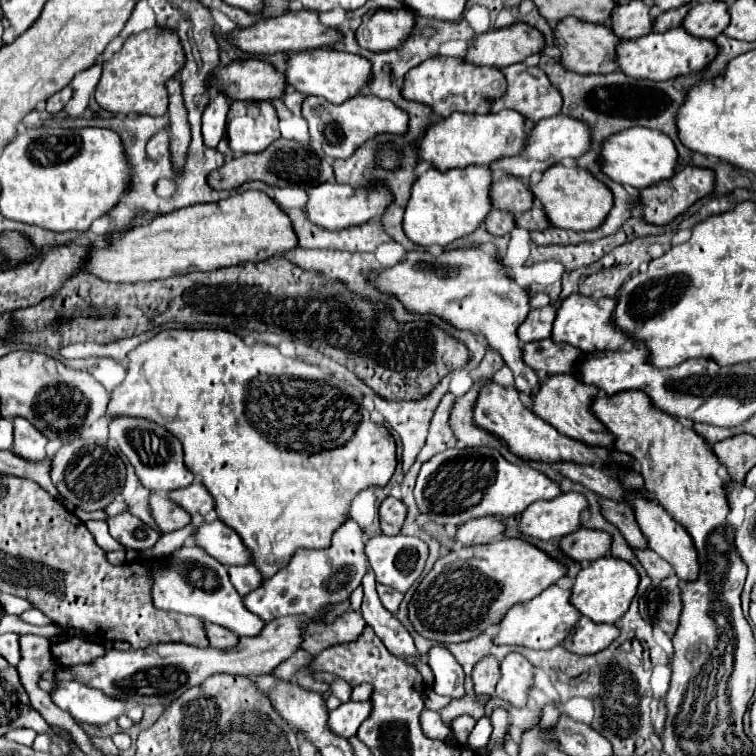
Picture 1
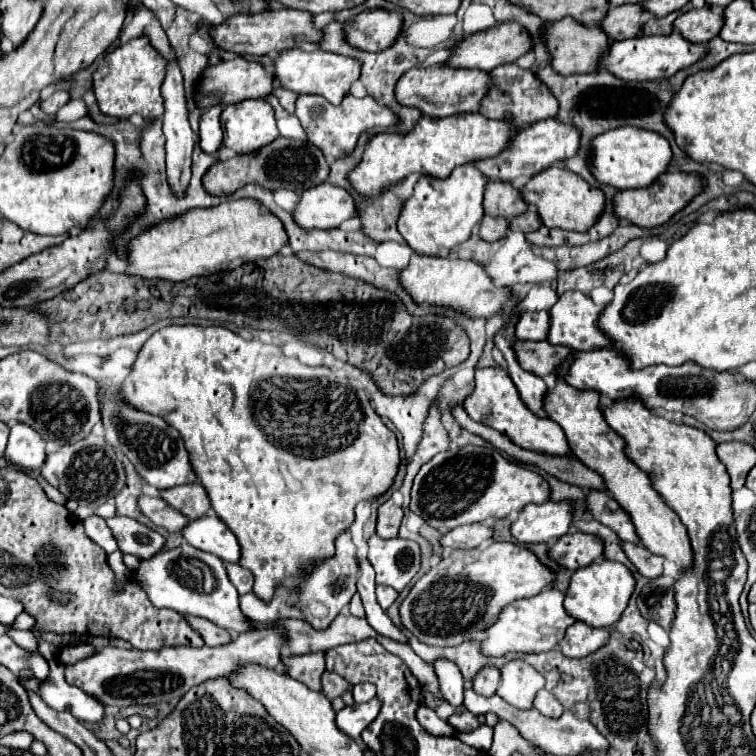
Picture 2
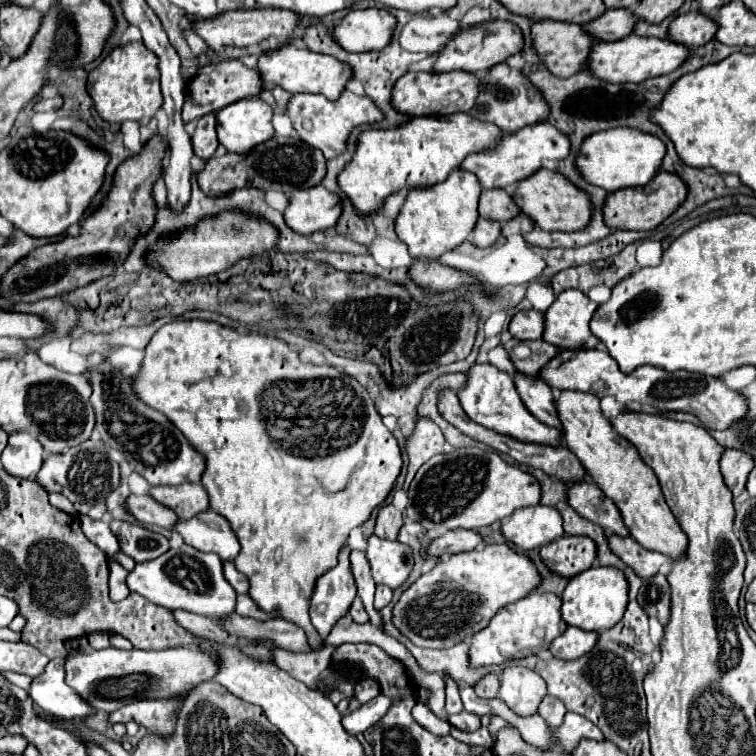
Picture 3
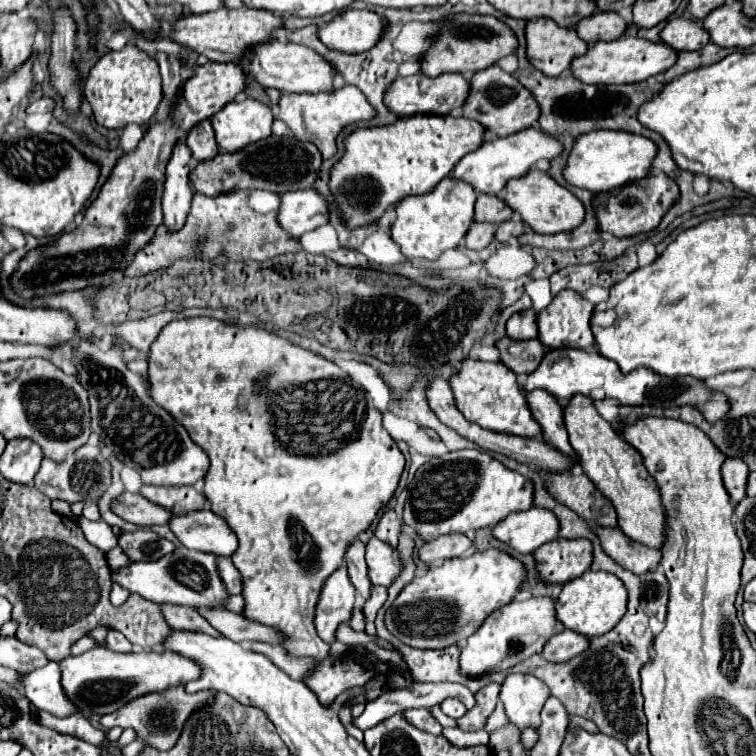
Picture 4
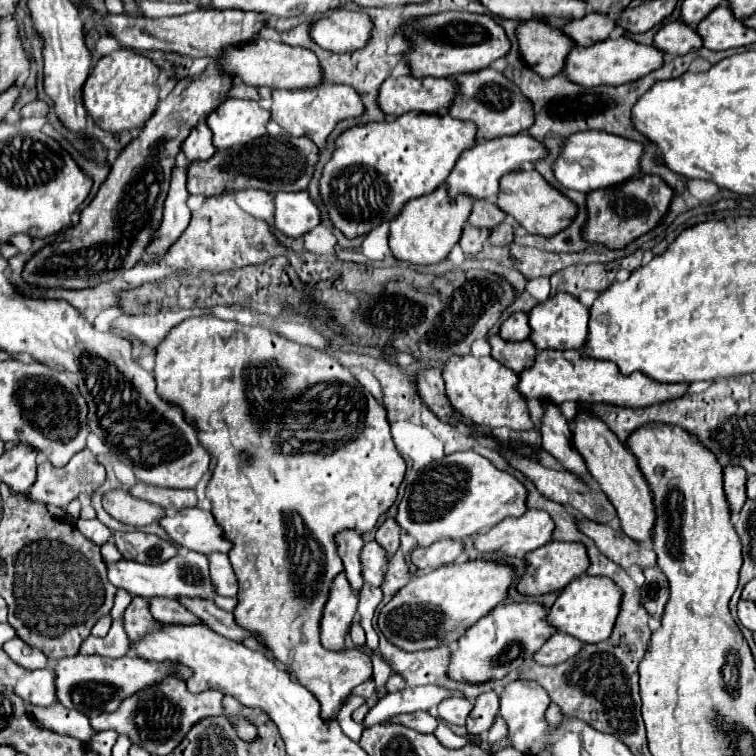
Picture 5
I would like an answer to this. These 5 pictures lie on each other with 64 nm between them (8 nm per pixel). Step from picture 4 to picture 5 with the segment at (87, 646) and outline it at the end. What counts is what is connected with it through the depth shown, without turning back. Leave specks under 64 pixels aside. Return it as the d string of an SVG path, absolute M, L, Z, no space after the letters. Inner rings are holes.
M124 590L116 592L116 602L114 602L114 608L110 610L110 616L114 620L110 632L104 638L88 636L80 648L80 654L100 654L108 658L120 658L128 654L130 640L124 632L124 610L128 608L130 602L132 602L132 596L128 592Z

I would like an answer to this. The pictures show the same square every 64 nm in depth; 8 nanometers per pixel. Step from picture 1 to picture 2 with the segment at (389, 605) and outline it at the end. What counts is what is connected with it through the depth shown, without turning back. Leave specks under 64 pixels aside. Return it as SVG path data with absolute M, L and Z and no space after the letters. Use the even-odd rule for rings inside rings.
M378 586L376 588L376 598L378 598L378 604L386 610L394 600L396 600L398 592L394 588L388 588L388 586Z

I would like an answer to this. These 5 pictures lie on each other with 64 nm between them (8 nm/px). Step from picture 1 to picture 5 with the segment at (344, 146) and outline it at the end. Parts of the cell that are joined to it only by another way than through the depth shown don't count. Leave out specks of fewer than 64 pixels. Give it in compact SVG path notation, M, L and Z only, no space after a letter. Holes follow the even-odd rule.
M318 84L316 88L298 88L296 92L284 92L274 88L272 90L272 120L280 124L282 130L286 130L292 136L308 136L318 148L324 148L326 138L334 130L334 126L352 116L360 116L364 112L364 106L360 102L358 92L352 86L344 84Z

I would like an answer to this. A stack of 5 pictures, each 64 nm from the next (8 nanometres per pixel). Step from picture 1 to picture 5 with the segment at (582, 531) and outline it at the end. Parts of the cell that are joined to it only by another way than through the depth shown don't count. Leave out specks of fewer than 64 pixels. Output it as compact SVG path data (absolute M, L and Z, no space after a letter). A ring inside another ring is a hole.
M548 542L542 548L528 552L524 560L526 560L526 570L516 584L516 590L524 596L544 596L550 592L558 592L566 584L570 584L574 578L580 578L588 568L586 548L576 542ZM544 556L548 556L550 562L544 562Z

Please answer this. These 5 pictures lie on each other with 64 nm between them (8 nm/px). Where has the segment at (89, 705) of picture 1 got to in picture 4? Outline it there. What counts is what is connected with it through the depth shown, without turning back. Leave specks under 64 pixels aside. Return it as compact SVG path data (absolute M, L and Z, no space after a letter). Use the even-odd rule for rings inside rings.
M48 662L40 670L22 674L20 684L30 704L40 710L48 710L56 716L68 716L76 710L60 686L60 666L56 662Z

